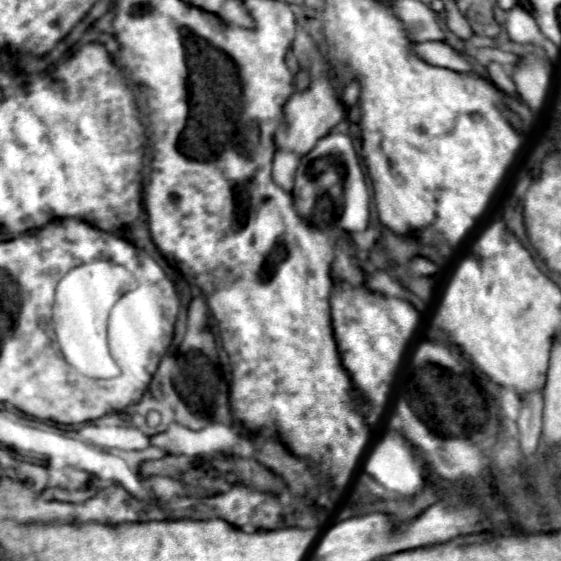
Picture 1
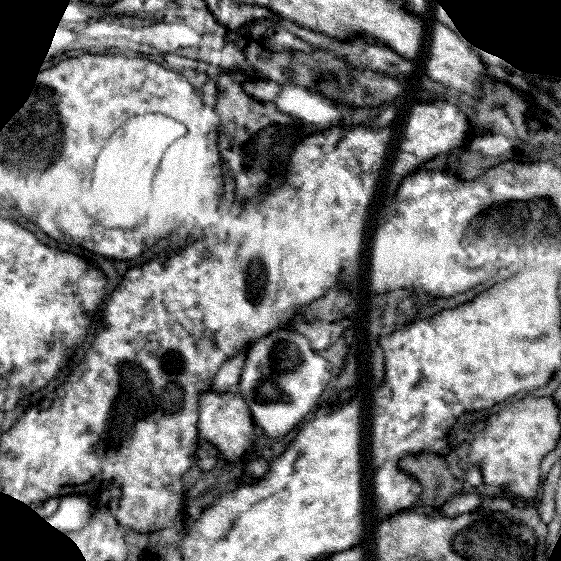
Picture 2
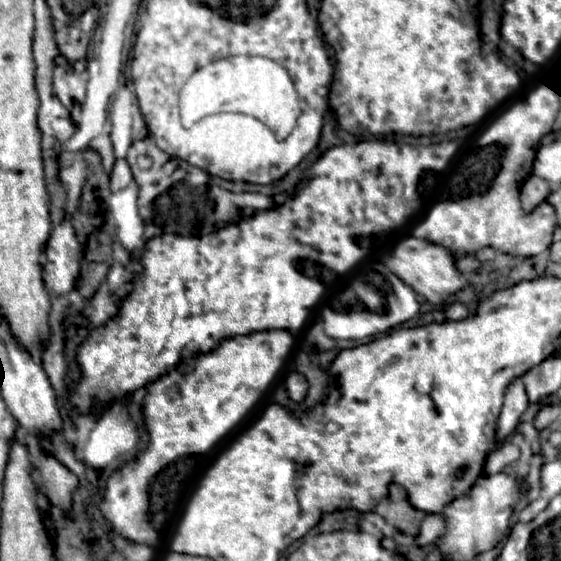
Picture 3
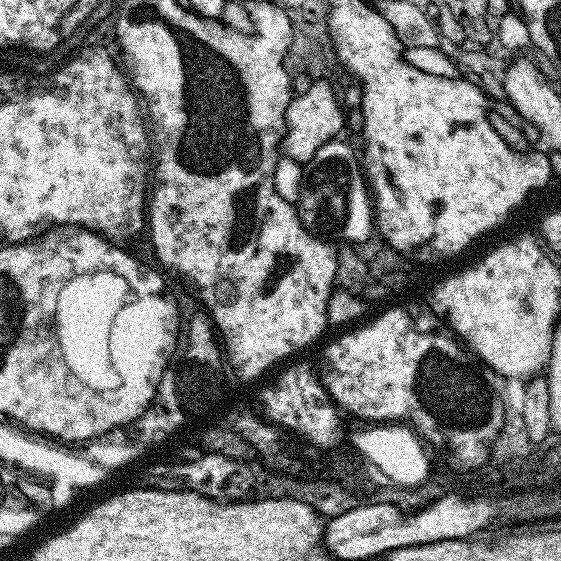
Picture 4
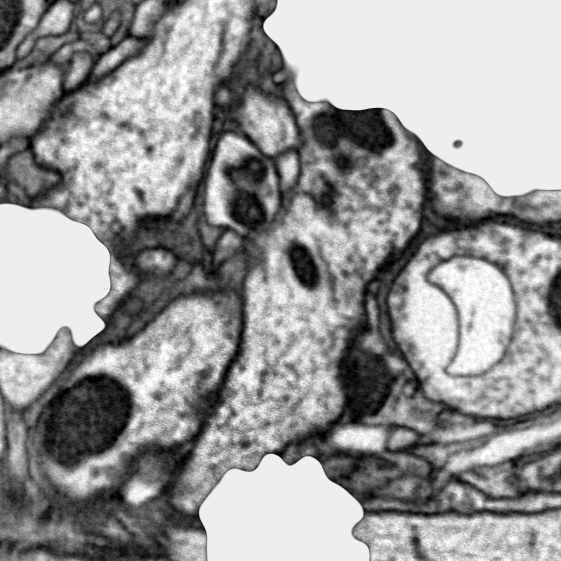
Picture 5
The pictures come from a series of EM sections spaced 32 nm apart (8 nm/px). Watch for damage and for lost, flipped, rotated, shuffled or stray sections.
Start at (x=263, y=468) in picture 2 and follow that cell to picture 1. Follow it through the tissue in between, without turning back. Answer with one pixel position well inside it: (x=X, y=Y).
(x=352, y=94)

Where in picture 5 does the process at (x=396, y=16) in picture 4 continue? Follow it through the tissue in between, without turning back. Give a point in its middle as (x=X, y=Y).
(x=150, y=10)

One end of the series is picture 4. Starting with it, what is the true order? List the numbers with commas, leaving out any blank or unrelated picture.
4, 1, 3, 5, 2

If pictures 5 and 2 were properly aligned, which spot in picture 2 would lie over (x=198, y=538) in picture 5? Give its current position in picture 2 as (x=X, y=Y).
(x=453, y=81)

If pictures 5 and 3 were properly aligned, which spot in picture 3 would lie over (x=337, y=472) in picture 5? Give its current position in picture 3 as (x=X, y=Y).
(x=93, y=246)

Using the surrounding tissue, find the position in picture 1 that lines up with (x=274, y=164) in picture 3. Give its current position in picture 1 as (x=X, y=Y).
(x=161, y=291)

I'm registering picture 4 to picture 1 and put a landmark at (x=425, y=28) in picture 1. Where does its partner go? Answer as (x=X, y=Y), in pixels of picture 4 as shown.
(x=421, y=34)

